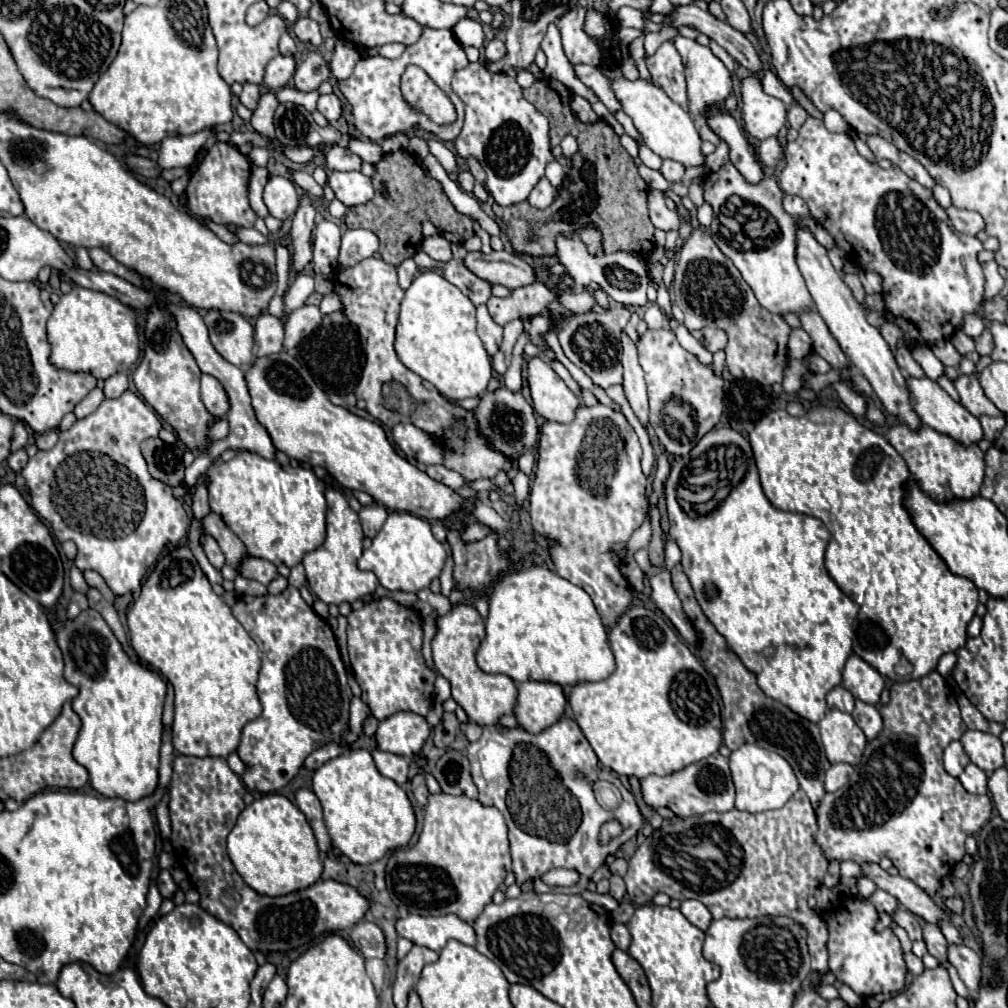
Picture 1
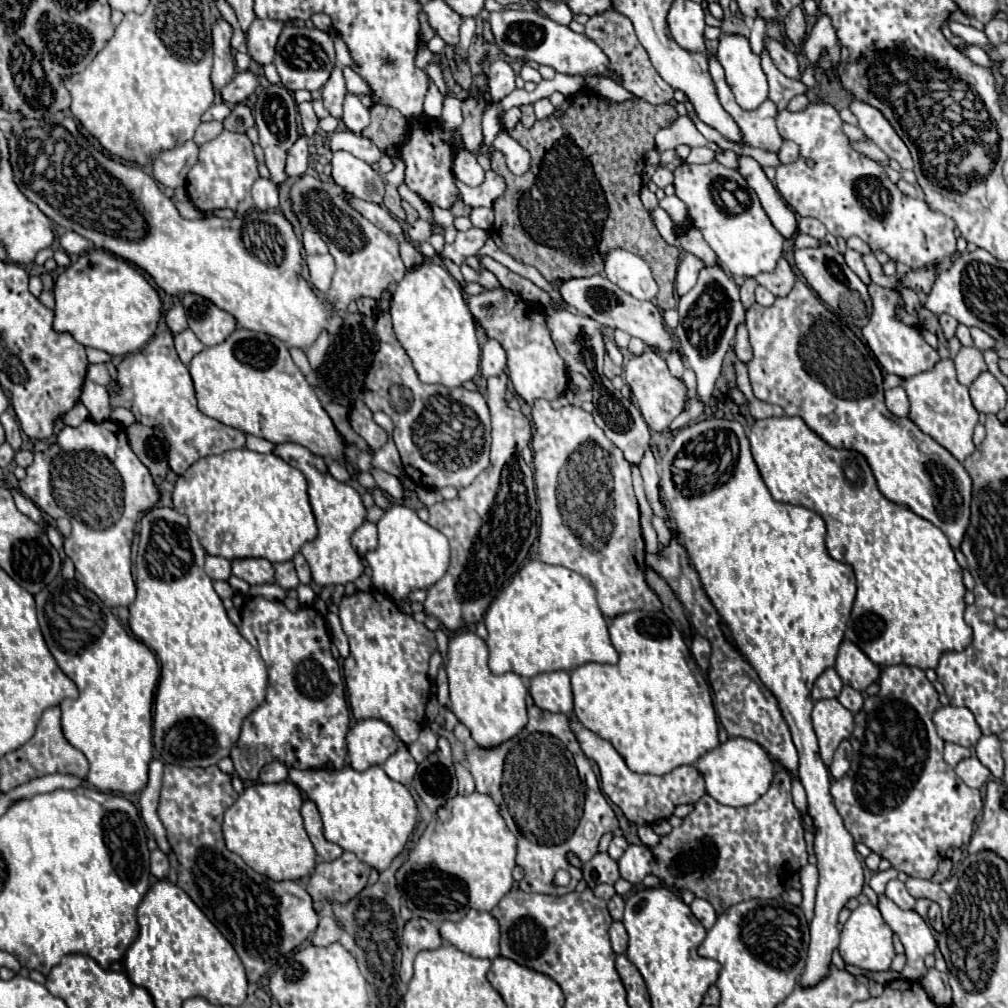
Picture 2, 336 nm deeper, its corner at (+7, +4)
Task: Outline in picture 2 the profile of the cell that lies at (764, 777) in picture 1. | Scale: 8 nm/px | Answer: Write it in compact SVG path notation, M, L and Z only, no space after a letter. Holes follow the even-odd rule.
M729 738L727 742L719 744L717 748L705 752L697 760L697 770L705 780L705 790L713 796L719 804L725 806L749 806L757 802L769 788L775 768L771 756L753 740L747 738Z

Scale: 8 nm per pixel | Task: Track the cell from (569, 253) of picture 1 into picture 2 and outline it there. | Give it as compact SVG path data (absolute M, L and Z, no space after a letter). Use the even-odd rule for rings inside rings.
M611 250L605 258L605 274L631 296L639 300L655 300L659 288L643 258L627 250Z

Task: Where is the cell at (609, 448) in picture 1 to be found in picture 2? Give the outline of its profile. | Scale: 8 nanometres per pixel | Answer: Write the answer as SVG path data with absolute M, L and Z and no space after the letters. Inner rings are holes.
M537 400L531 408L533 420L533 464L539 500L539 558L547 564L565 566L587 576L597 590L597 602L607 618L631 610L661 610L661 600L645 582L645 544L639 526L637 498L631 486L631 468L621 450L593 422L593 416L579 406L553 410L547 400Z

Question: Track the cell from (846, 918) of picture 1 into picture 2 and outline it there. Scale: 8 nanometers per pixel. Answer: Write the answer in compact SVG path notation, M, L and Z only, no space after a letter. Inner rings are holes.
M861 904L851 912L849 920L845 922L845 926L841 930L839 952L847 964L853 964L853 966L859 966L865 970L889 970L891 960L895 958L891 938L893 938L893 932L881 918L881 912L877 910L877 906Z

